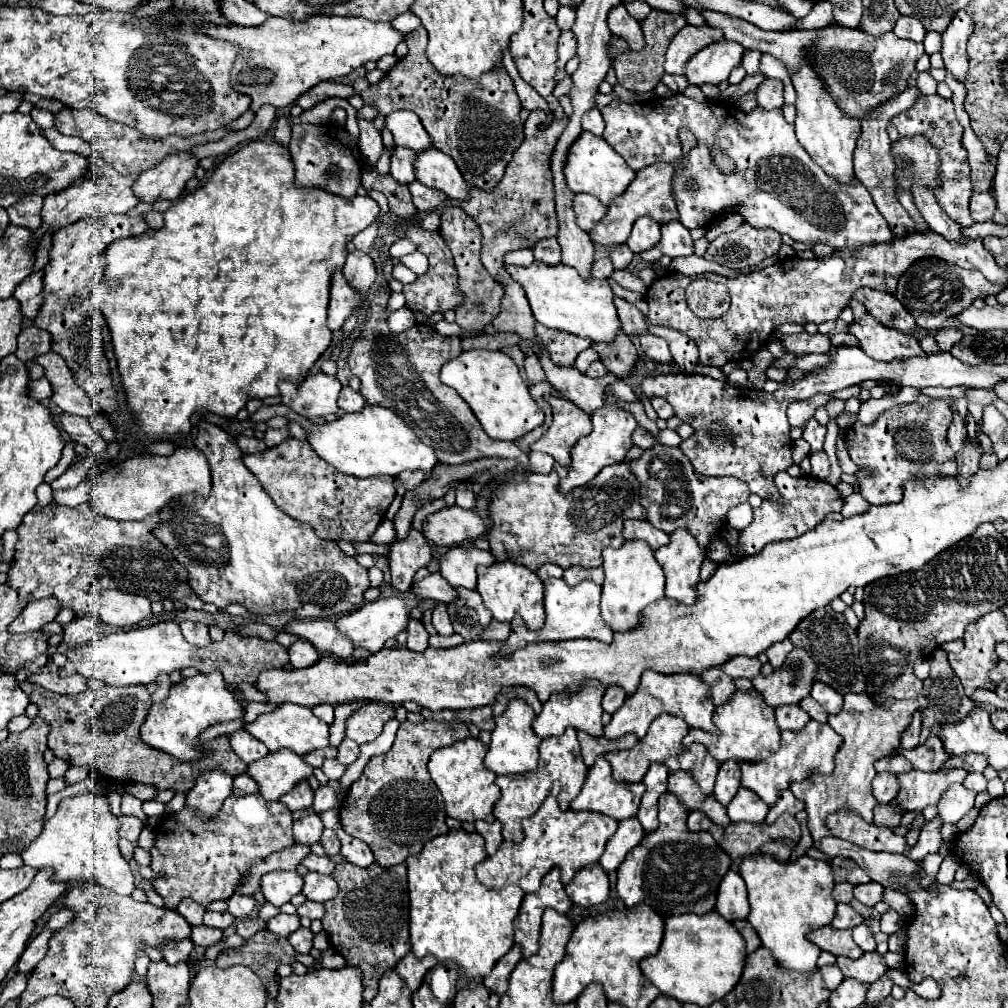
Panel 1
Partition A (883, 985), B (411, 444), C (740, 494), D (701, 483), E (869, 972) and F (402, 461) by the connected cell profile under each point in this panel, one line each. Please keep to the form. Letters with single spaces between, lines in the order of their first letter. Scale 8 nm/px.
A
B F
C D
E

